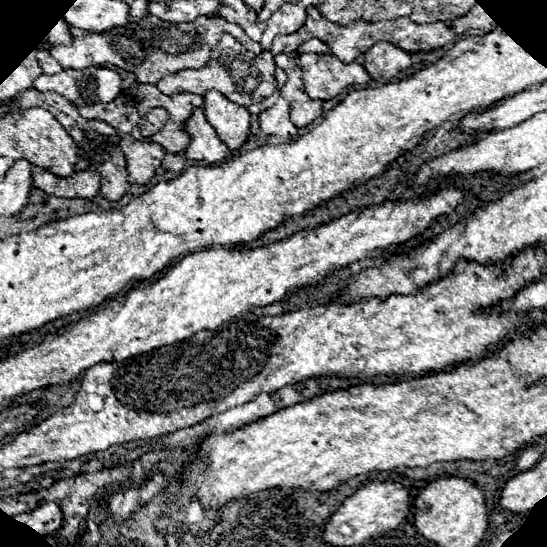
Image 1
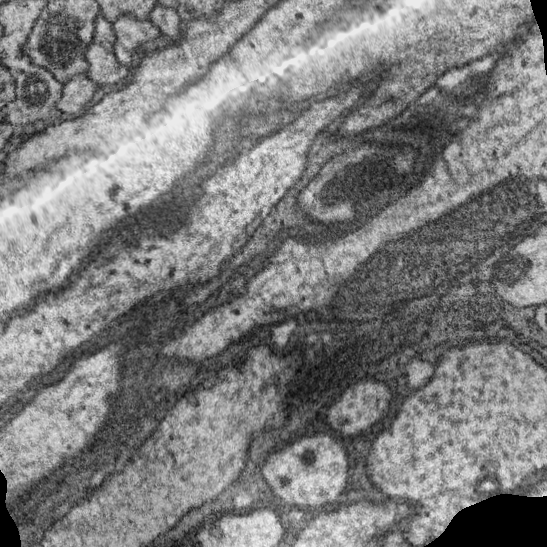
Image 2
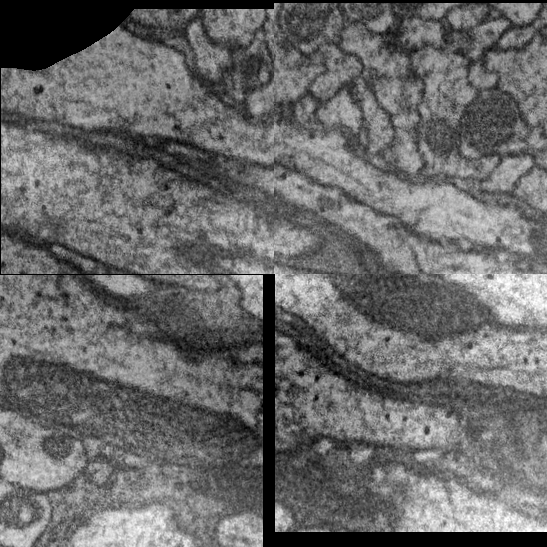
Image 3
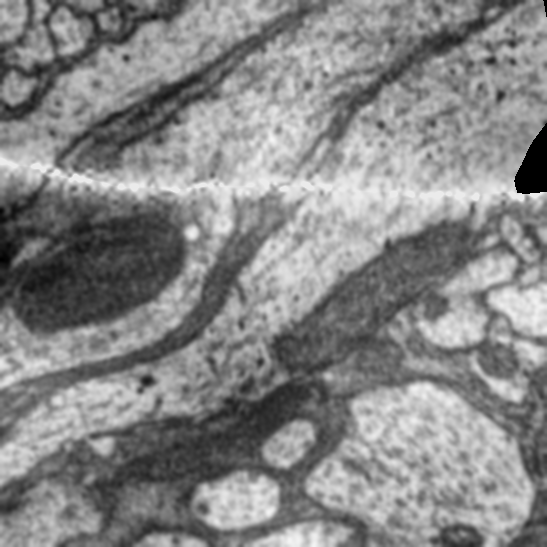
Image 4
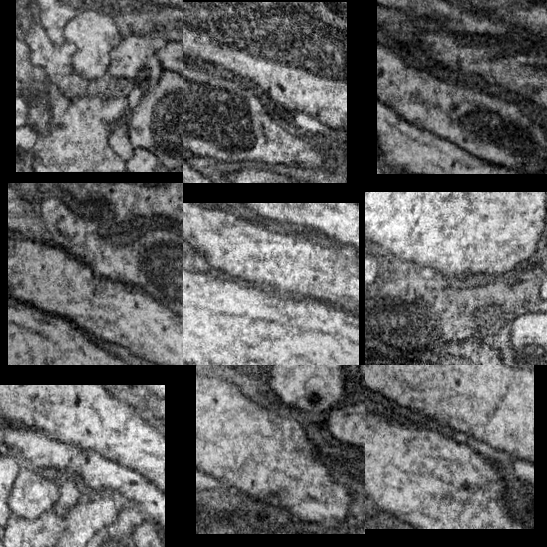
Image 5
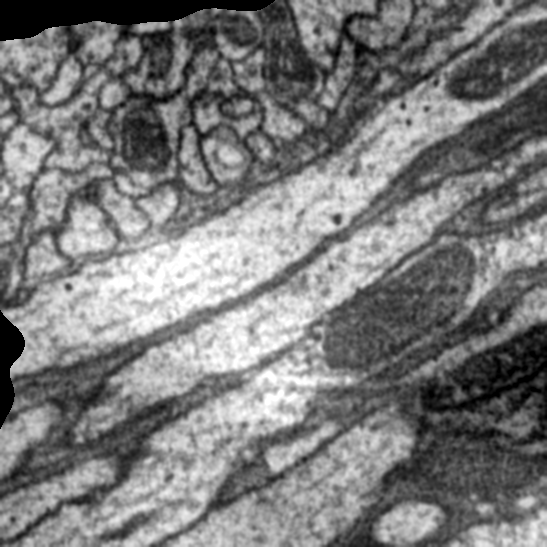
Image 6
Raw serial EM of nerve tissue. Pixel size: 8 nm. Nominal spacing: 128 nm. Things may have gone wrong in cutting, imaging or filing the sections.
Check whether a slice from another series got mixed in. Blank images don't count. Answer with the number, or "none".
none

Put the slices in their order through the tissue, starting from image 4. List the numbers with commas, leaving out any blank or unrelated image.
4, 3, 2, 5, 6, 1

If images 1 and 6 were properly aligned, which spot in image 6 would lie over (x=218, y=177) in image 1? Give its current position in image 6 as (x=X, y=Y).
(x=250, y=205)

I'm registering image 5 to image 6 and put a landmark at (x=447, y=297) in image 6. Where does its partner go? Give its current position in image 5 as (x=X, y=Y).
(x=232, y=112)

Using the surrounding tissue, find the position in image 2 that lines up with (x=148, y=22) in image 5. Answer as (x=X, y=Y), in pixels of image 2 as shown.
(x=49, y=140)

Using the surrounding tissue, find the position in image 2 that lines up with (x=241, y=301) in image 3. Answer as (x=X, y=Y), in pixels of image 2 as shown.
(x=290, y=175)

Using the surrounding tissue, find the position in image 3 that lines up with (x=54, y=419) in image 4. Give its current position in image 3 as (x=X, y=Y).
(x=490, y=443)

